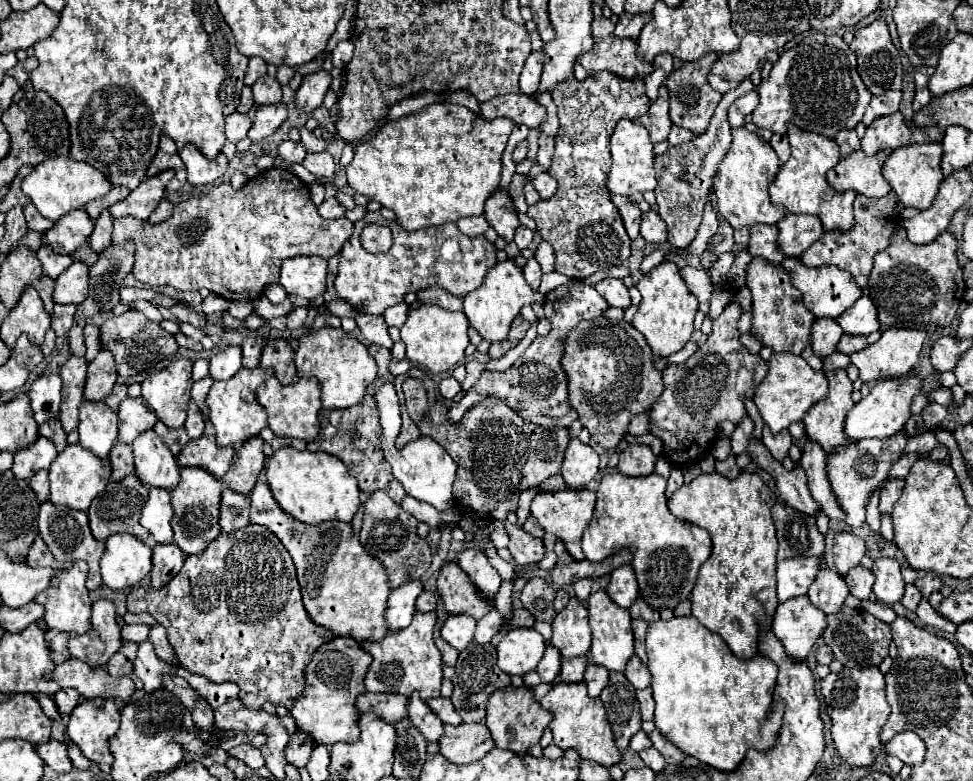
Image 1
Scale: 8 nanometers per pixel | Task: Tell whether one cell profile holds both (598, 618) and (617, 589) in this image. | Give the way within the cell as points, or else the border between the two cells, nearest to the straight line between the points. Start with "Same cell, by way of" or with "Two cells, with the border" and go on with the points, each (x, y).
Two cells, with the border (605, 589), (605, 592), (607, 592), (608, 597), (611, 598), (611, 600), (613, 600), (613, 602), (615, 602), (617, 606), (629, 609)

